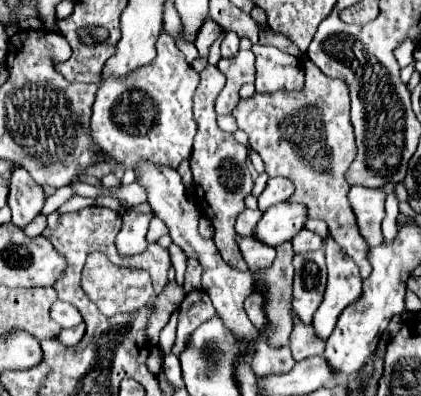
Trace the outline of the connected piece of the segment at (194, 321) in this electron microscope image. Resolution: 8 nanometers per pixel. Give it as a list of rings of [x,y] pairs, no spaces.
[[[193,292],[183,298],[181,314],[179,314],[179,326],[177,326],[177,338],[171,348],[173,354],[181,354],[181,350],[187,344],[187,338],[197,330],[205,320],[213,318],[217,312],[213,310],[213,304],[209,302],[209,296],[205,292]]]

